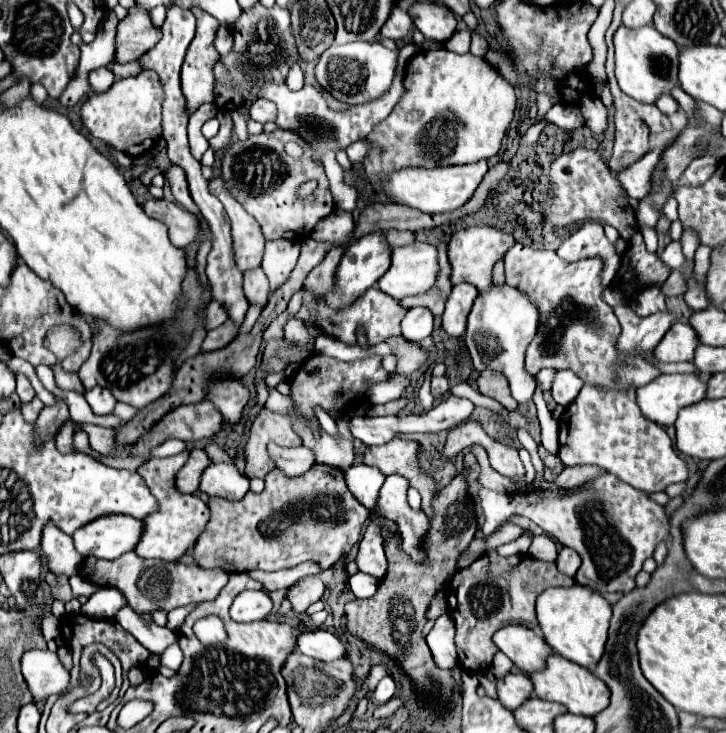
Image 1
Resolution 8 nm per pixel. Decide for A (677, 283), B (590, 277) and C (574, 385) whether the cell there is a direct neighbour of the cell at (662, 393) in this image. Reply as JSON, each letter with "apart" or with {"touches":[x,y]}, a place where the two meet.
{"A":"apart","B":{"touches":[649,382]},"C":"apart"}

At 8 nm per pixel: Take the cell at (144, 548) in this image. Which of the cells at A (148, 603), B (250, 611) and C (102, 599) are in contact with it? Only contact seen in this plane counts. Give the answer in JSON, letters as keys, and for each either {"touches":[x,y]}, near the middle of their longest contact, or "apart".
{"A":{"touches":[154,558]},"B":"apart","C":"apart"}

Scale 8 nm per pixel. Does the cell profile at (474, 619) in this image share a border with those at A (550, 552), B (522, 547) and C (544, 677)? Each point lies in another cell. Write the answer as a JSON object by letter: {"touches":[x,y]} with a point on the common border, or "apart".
{"A":{"touches":[535,558]},"B":{"touches":[510,555]},"C":"apart"}

